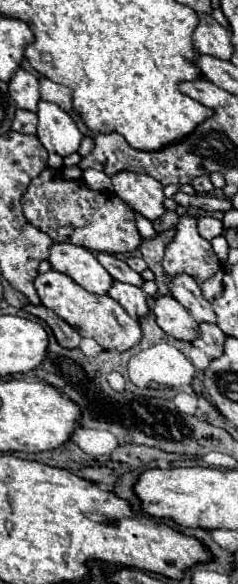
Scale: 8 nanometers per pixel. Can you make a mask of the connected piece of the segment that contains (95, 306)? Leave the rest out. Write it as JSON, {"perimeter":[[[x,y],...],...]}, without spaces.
{"perimeter":[[[49,270],[45,274],[39,274],[35,280],[35,288],[37,294],[41,298],[41,304],[51,308],[57,316],[61,316],[69,326],[73,326],[81,336],[93,338],[103,350],[117,350],[117,352],[125,352],[133,346],[137,346],[143,338],[139,322],[135,318],[131,318],[121,304],[117,304],[111,296],[103,294],[93,294],[87,292],[85,288],[81,288],[79,284],[75,284],[69,276]]]}

